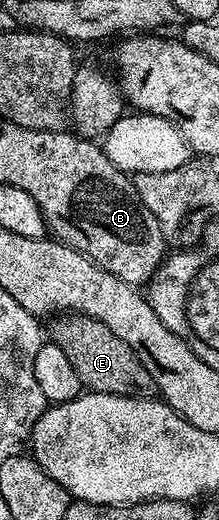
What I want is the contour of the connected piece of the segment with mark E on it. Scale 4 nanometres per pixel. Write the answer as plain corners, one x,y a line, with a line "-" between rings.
61,314
50,319
48,324
48,339
67,354
71,366
75,366
75,374
79,374
82,389
116,396
149,398
154,395
153,379
147,374
143,362
139,362
131,346
127,346
123,338
115,338
103,322
80,314

